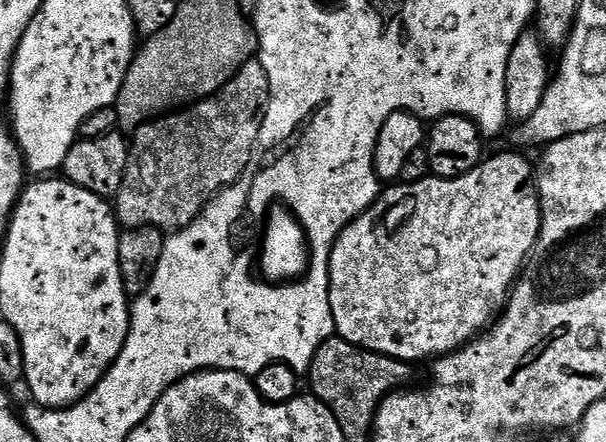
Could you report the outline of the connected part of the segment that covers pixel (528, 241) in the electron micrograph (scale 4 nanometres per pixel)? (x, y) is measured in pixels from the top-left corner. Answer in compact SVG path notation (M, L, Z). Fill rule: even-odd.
M512 152L516 154L496 154L493 156L485 157L484 161L480 165L476 166L470 172L466 172L462 176L457 178L437 178L432 176L427 176L428 178L420 178L417 182L408 182L405 186L400 186L401 184L393 185L392 191L385 193L382 198L382 202L388 207L385 208L381 214L373 215L372 212L367 212L363 214L360 218L346 227L342 235L339 237L336 245L332 251L331 257L331 293L332 293L332 306L334 310L334 315L336 317L336 331L335 333L339 337L344 338L350 344L362 347L363 350L372 350L375 354L385 354L388 358L397 358L399 362L406 362L409 364L417 364L423 358L429 358L429 360L435 360L446 354L453 354L454 351L460 349L463 346L467 346L469 342L473 341L481 332L487 331L489 327L493 325L494 319L505 309L506 303L508 302L510 295L513 293L514 287L517 285L518 279L521 277L520 269L528 262L528 257L531 256L532 250L537 249L538 243L540 241L540 223L542 221L542 203L540 200L540 191L538 189L537 183L534 181L534 174L532 178L532 166L523 158L523 153ZM416 210L420 210L420 230L416 230ZM420 250L424 250L424 254L432 254L432 250L436 250L436 262L420 262Z

